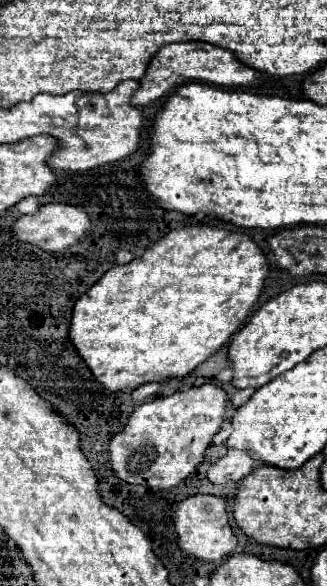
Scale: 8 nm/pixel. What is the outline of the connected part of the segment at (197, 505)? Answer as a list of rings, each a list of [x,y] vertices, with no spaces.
[[[196,494],[196,496],[186,498],[184,502],[178,504],[178,510],[174,514],[174,524],[176,524],[180,548],[188,554],[194,554],[196,558],[210,560],[210,562],[222,562],[238,546],[238,538],[228,522],[226,498],[222,498],[222,496]]]

